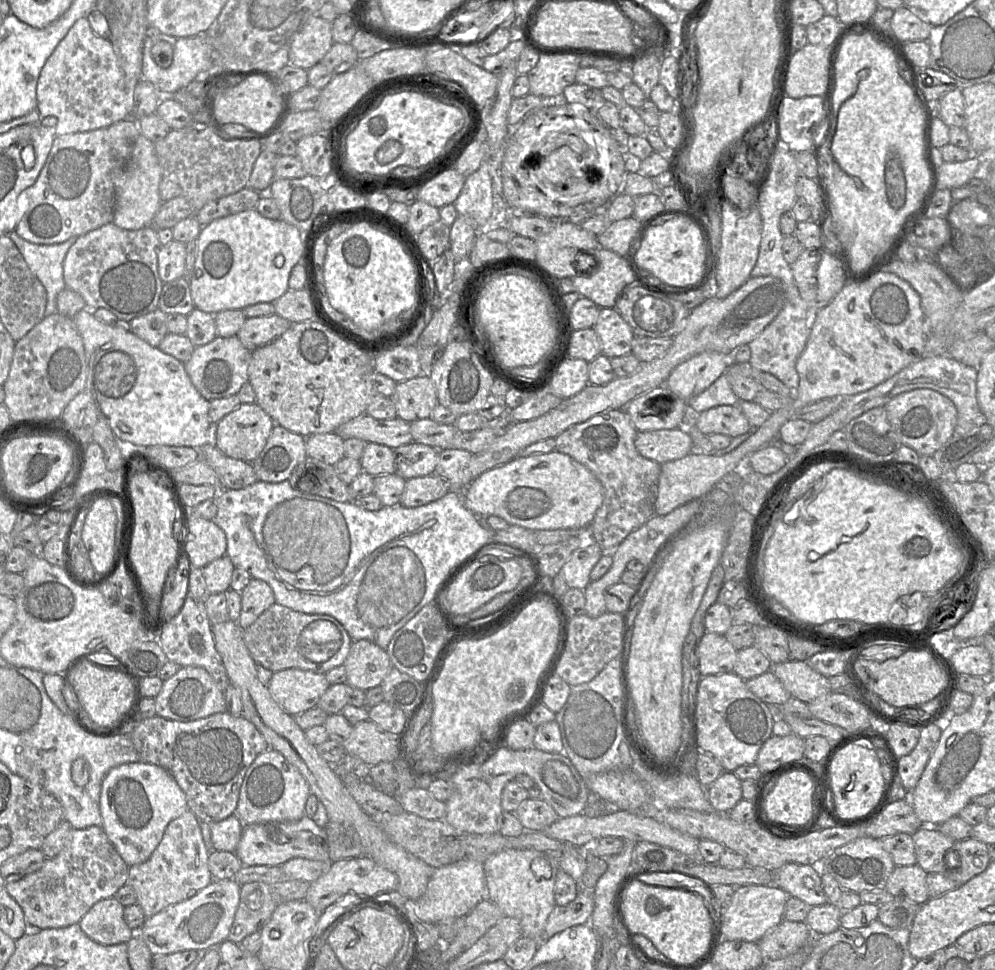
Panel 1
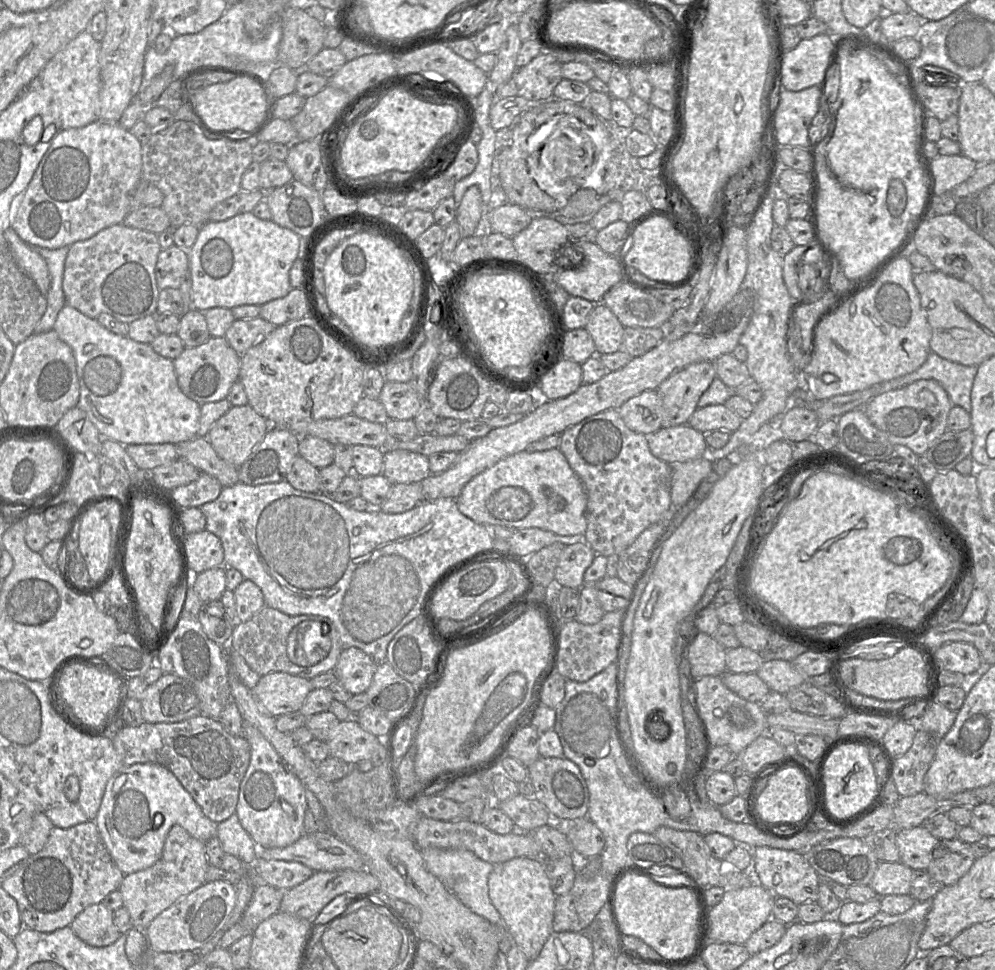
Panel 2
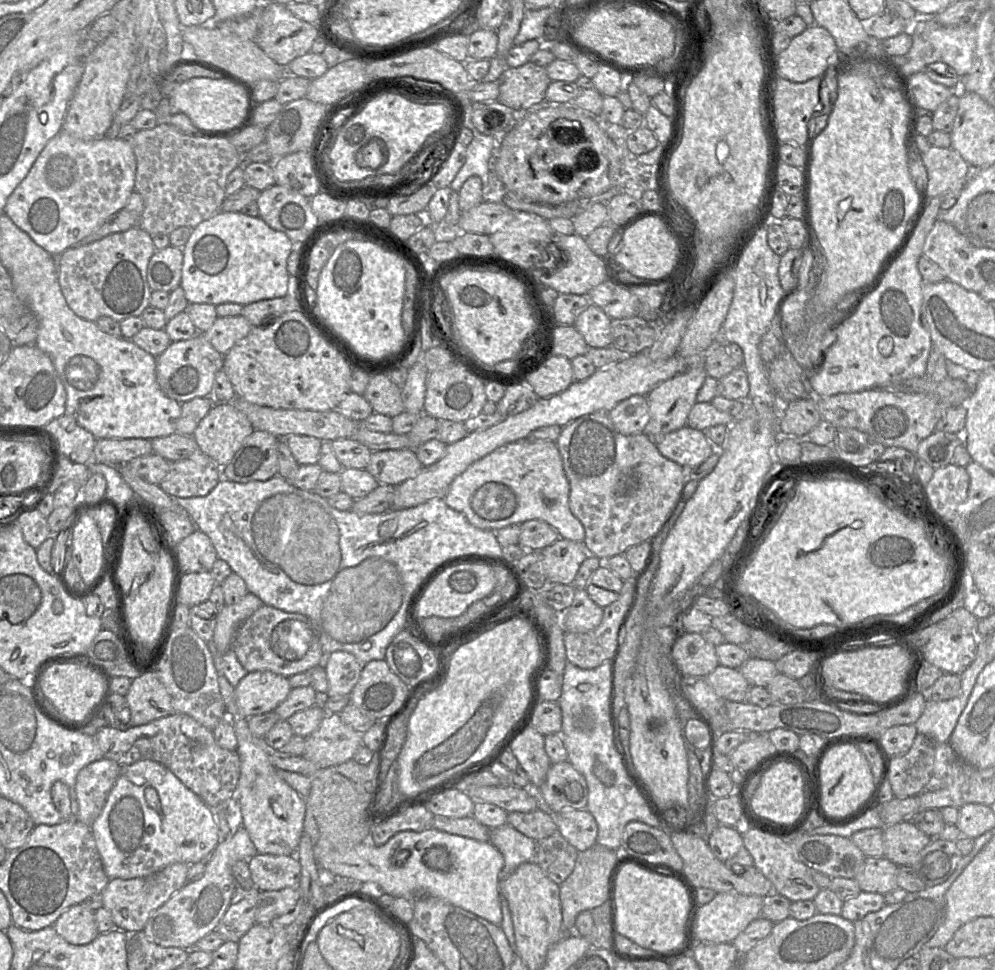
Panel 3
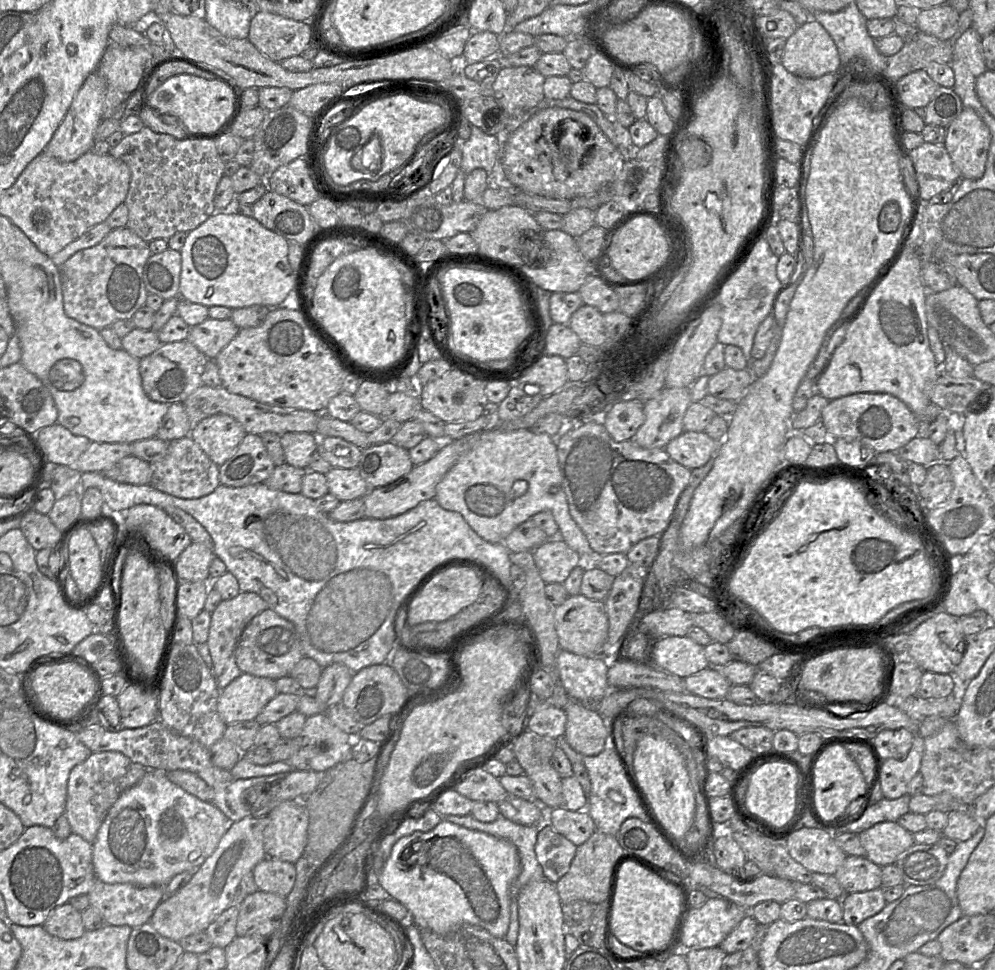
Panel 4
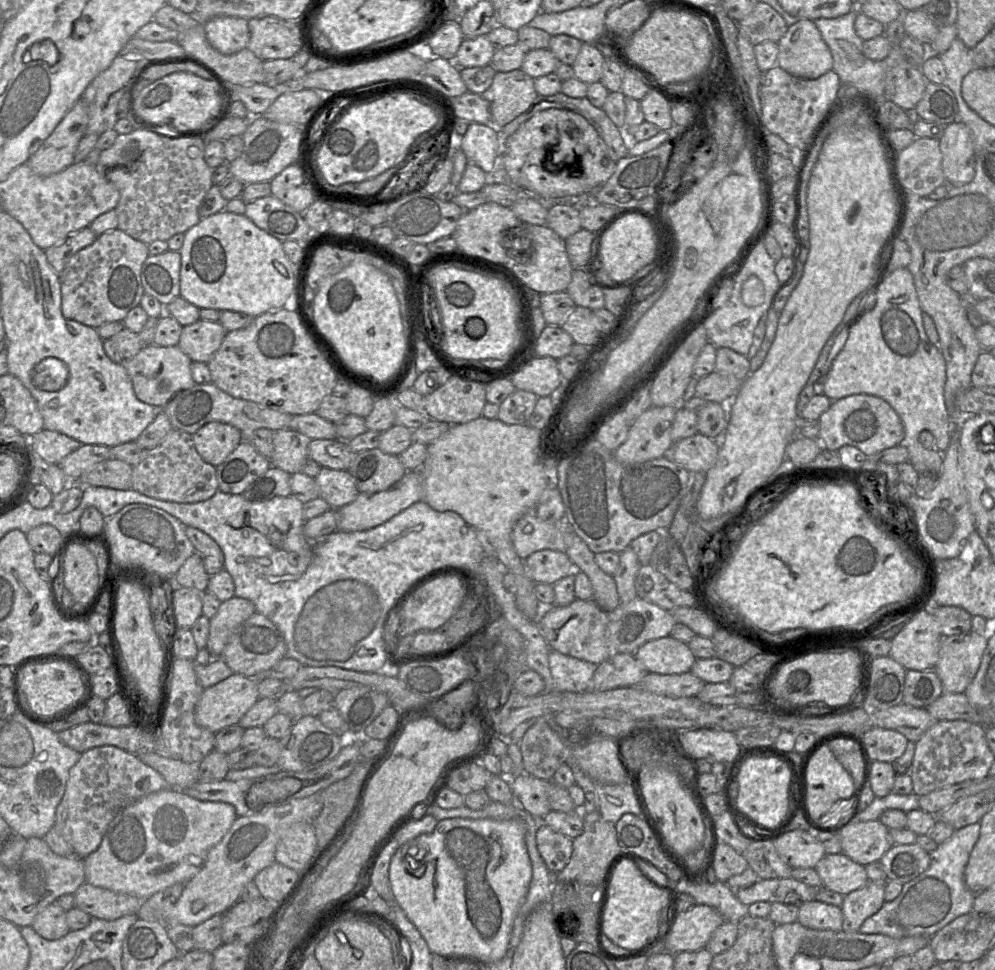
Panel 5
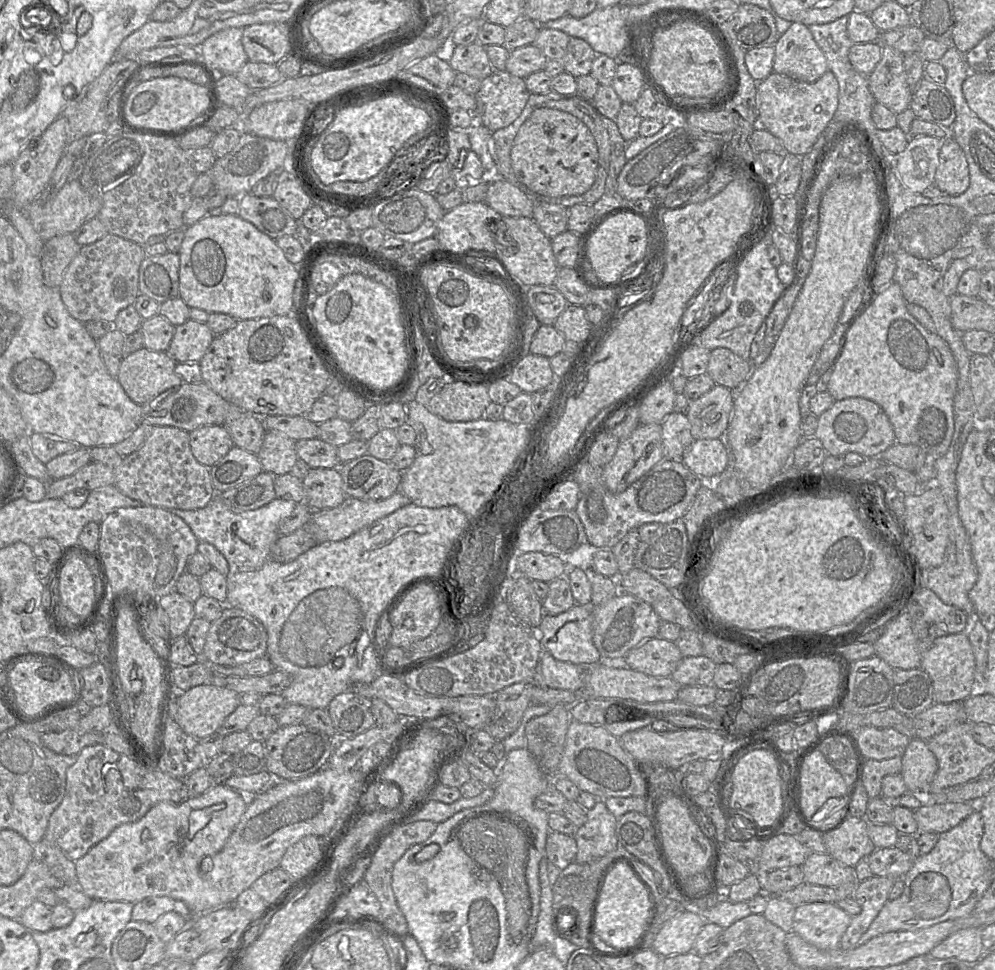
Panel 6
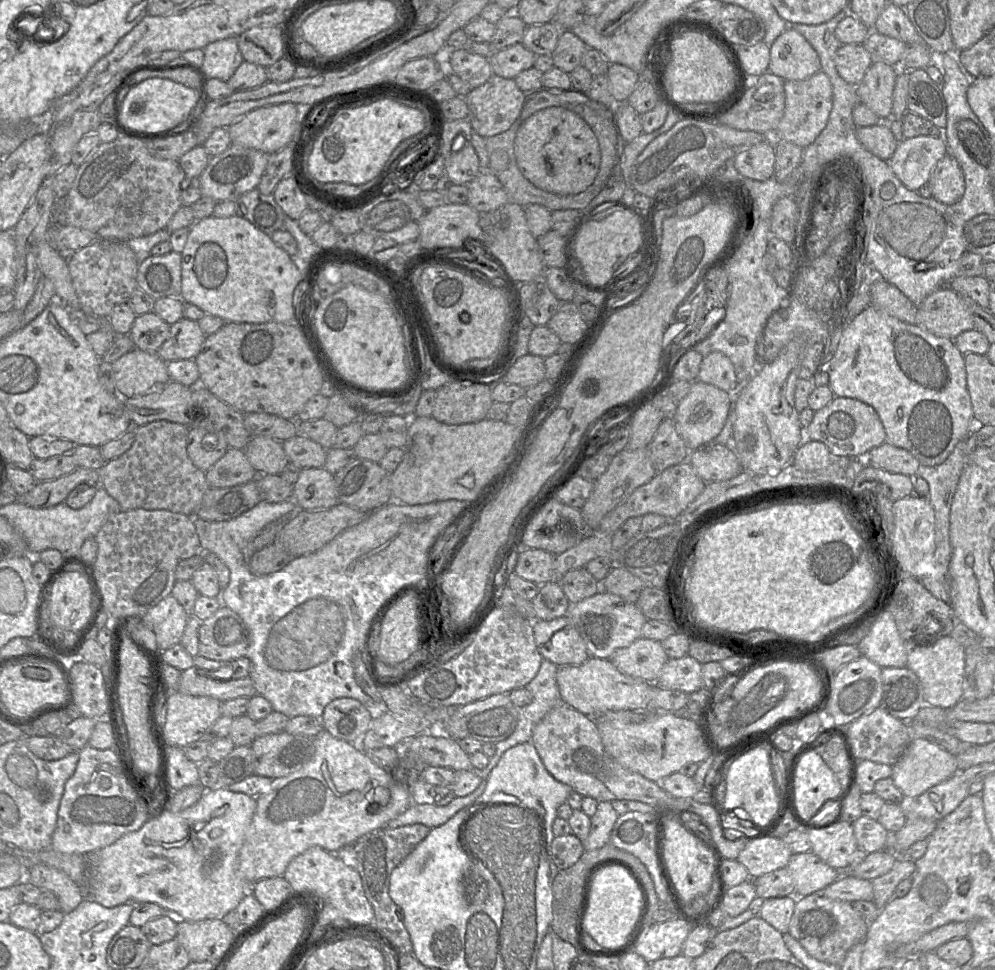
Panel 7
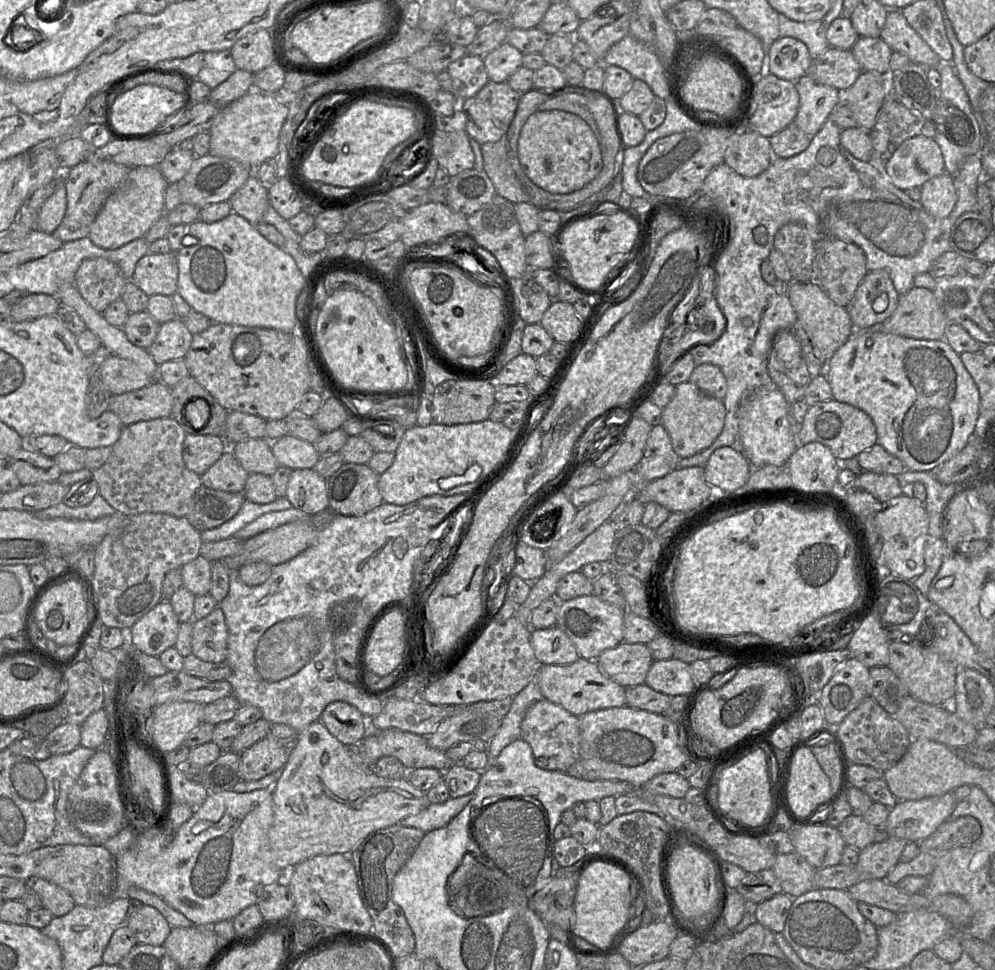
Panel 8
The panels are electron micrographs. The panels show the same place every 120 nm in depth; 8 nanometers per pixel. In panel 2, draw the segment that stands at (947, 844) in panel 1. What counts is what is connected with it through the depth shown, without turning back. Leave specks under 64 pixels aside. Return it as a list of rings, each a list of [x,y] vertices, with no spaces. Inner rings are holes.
[[[923,826],[897,830],[896,844],[900,862],[912,870],[926,870],[933,860],[933,851],[940,843]]]

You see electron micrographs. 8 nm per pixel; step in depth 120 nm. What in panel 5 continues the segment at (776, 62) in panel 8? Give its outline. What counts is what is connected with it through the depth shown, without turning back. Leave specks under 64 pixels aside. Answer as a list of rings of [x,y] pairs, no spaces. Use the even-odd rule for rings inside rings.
[[[800,19],[791,25],[777,44],[779,50],[777,65],[792,76],[802,79],[817,79],[833,69],[831,51],[813,20]]]

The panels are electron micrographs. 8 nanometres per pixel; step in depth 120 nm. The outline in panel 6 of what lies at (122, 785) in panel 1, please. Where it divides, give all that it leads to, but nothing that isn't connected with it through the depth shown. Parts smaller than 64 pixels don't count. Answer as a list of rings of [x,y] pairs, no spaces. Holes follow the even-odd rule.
[[[213,784],[206,792],[181,803],[160,802],[136,822],[116,827],[105,839],[75,861],[77,885],[94,901],[135,904],[148,897],[168,896],[189,912],[204,889],[204,868],[222,850],[255,794],[245,794],[224,784]]]

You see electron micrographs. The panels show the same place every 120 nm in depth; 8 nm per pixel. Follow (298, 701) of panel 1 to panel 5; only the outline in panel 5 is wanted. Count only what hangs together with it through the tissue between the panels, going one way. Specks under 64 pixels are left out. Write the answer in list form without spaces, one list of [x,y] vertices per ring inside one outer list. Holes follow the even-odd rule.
[[[233,673],[203,689],[195,708],[195,722],[212,733],[237,724],[260,698],[258,681]]]

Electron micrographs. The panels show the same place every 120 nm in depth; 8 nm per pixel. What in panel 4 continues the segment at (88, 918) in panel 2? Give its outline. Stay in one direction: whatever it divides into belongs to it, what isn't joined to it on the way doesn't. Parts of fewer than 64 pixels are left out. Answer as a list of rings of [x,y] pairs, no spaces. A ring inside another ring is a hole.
[[[69,903],[53,909],[42,926],[52,936],[63,940],[78,939],[86,932],[81,912]]]

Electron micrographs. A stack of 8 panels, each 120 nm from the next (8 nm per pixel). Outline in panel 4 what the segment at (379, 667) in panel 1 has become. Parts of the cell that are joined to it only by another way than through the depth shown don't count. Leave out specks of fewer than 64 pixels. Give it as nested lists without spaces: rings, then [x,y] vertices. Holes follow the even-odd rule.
[[[334,663],[323,668],[315,698],[327,707],[340,703],[352,676],[353,672],[344,664]]]

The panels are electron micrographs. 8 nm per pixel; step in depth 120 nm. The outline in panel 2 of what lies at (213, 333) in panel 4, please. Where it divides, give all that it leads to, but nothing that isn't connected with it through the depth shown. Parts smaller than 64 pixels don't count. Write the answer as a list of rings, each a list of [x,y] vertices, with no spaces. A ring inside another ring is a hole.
[[[262,317],[236,319],[226,331],[225,338],[240,355],[264,340],[277,326]]]

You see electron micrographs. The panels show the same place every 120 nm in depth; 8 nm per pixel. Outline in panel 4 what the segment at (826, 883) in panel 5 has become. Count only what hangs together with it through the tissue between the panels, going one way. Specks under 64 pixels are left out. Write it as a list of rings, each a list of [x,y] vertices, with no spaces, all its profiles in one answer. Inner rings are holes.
[[[847,856],[834,877],[846,894],[864,892],[881,887],[881,867],[865,856]]]

